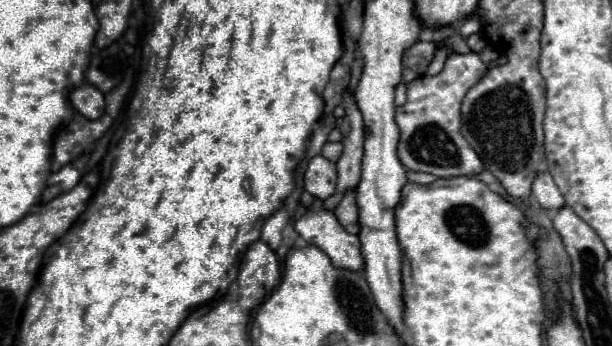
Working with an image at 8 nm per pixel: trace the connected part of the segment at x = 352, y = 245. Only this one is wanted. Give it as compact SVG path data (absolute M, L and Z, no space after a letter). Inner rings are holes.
M314 200L312 210L300 218L296 232L308 242L316 244L322 252L332 256L336 268L352 268L352 272L364 270L364 258L360 252L360 240L354 234L348 234L336 220L336 216L322 208L320 200Z

